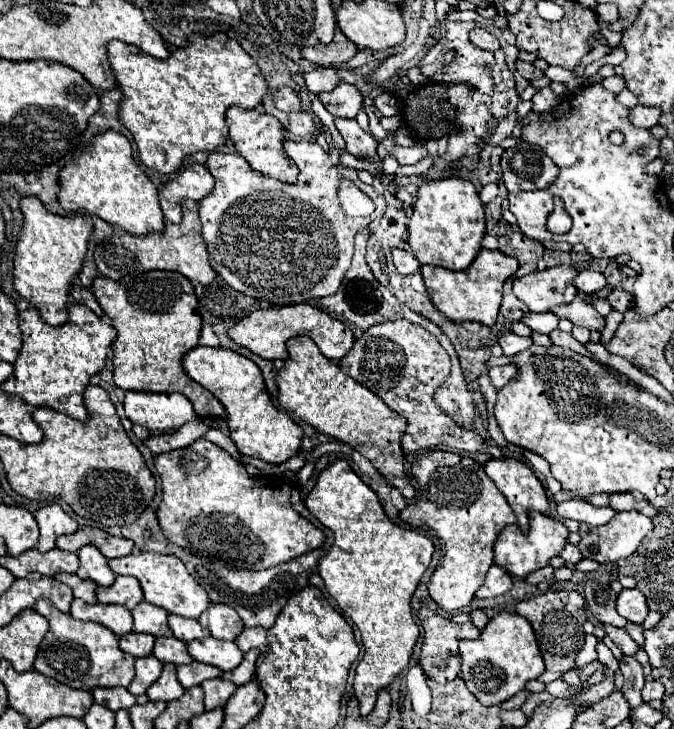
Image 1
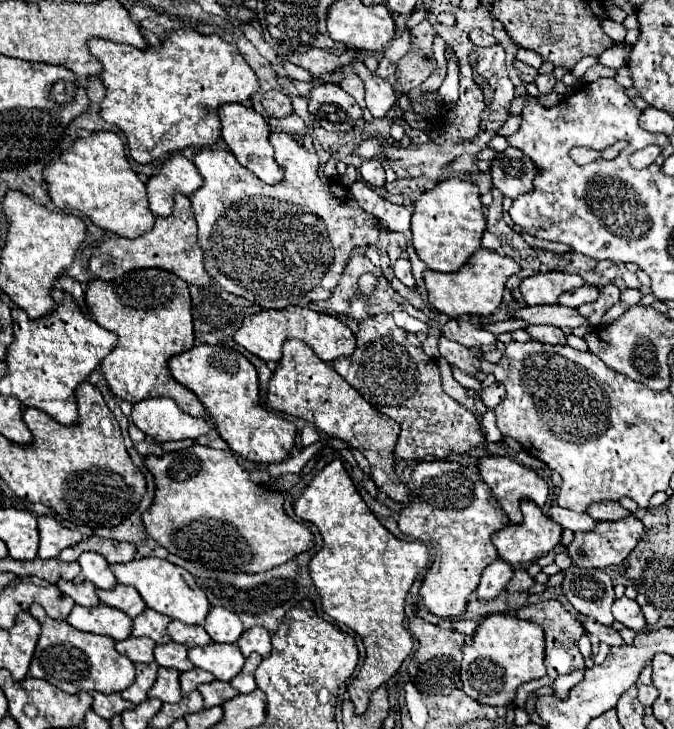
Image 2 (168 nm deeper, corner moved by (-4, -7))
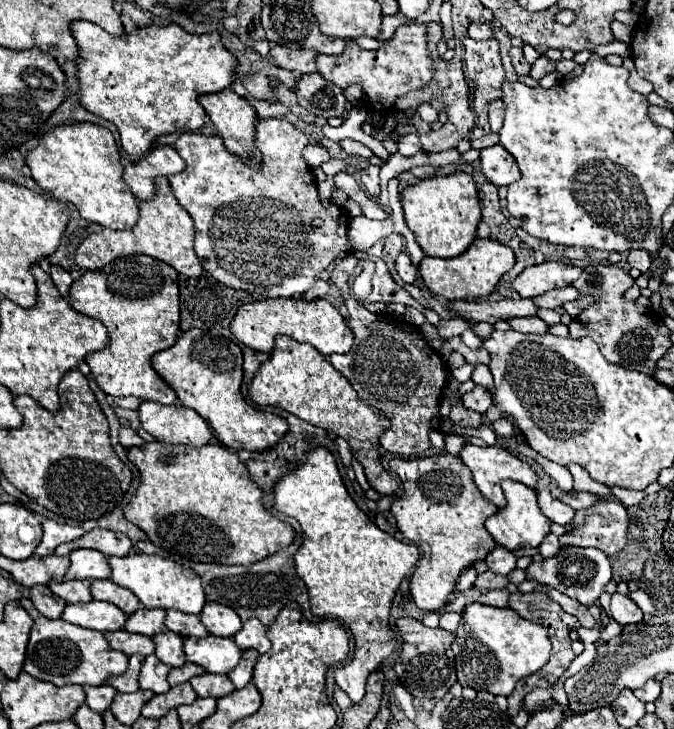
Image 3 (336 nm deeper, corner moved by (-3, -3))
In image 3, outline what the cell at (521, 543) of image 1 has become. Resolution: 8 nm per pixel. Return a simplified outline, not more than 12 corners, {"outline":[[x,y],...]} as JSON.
{"outline":[[503,480],[507,506],[485,520],[509,550],[537,548],[549,534],[535,490]]}

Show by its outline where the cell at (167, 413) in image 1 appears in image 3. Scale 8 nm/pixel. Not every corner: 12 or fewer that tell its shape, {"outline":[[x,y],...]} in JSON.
{"outline":[[141,402],[139,420],[159,442],[205,446],[209,424],[181,404]]}

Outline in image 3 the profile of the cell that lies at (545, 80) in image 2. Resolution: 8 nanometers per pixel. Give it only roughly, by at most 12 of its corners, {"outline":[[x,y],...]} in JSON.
{"outline":[[545,54],[539,56],[531,68],[531,76],[539,80],[541,76],[555,70]]}

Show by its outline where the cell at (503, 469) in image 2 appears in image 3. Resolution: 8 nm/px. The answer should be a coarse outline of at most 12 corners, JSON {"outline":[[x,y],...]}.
{"outline":[[501,446],[459,452],[479,492],[505,506],[501,480],[537,486],[533,468]]}

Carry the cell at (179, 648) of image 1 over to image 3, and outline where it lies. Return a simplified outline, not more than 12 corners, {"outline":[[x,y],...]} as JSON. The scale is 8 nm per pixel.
{"outline":[[161,632],[151,638],[155,656],[167,666],[185,664],[183,636]]}

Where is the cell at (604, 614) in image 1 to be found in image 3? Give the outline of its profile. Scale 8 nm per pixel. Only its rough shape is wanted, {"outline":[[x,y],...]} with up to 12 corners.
{"outline":[[565,548],[527,566],[547,584],[585,606],[611,580],[597,548]]}

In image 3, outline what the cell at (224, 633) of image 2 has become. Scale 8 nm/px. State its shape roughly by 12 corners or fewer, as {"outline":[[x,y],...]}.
{"outline":[[207,602],[199,618],[213,636],[243,626],[229,606]]}

